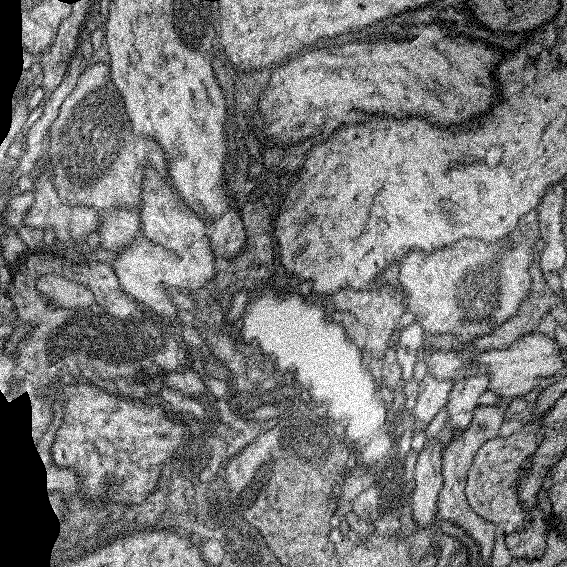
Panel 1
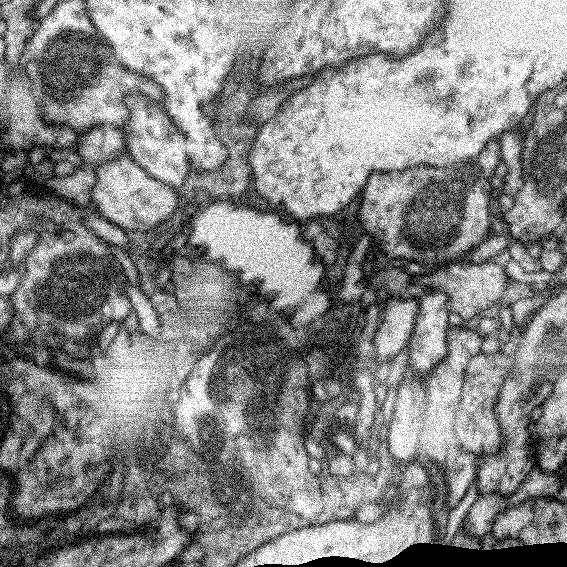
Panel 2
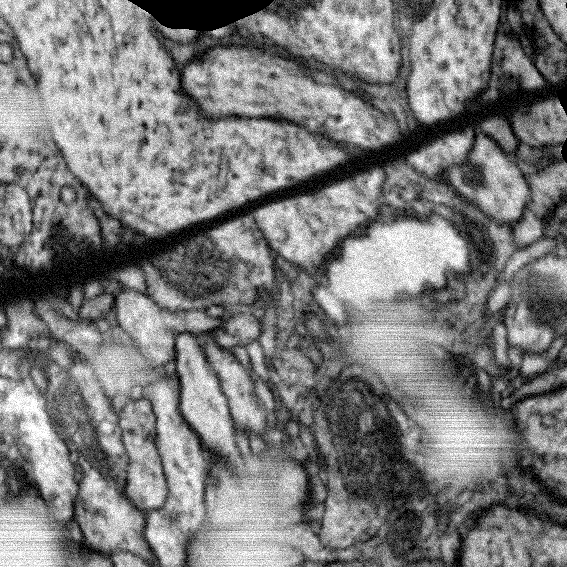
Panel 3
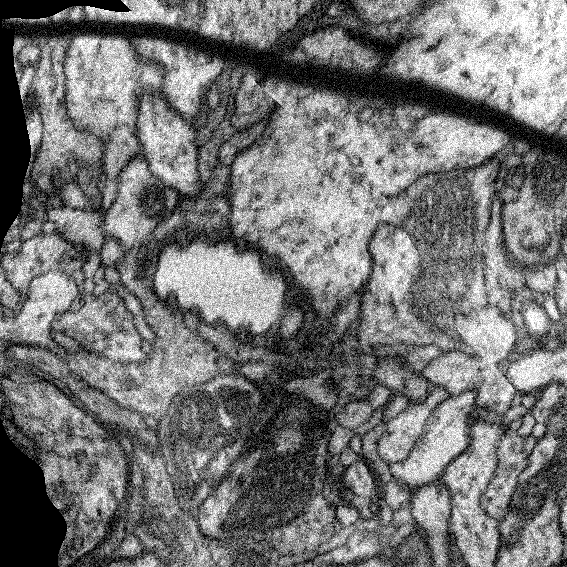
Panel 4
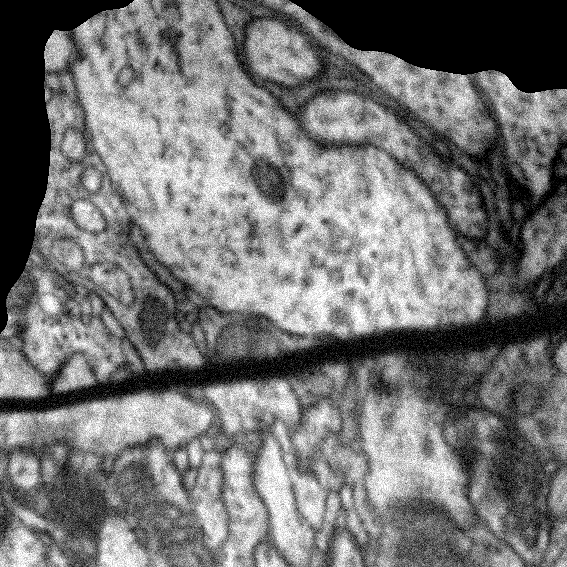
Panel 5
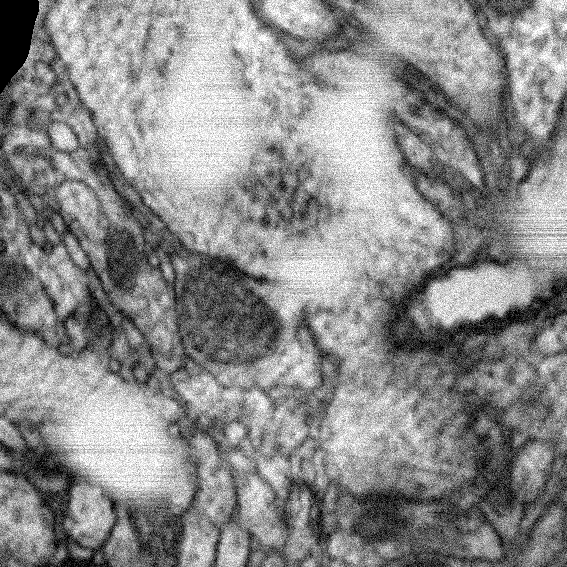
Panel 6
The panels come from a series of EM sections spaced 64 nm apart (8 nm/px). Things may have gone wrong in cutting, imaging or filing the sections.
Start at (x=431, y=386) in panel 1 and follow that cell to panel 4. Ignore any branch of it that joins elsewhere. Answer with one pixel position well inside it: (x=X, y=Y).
(x=403, y=430)

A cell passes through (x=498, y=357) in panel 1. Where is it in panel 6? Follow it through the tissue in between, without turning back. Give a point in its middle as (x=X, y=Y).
(x=216, y=404)

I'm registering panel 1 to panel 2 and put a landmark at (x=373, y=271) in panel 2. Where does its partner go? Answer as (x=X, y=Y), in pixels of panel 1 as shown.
(x=408, y=361)

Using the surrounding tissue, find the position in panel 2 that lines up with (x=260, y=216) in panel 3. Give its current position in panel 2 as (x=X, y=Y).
(x=357, y=177)

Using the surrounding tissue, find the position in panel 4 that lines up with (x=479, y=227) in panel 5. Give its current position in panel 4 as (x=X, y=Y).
(x=237, y=122)

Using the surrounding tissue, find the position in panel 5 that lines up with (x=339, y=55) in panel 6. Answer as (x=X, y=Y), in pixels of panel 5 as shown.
(x=342, y=100)

